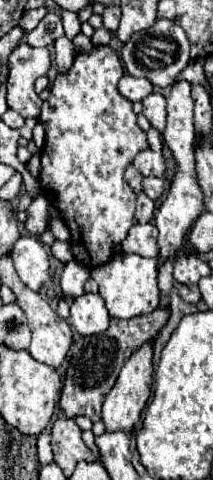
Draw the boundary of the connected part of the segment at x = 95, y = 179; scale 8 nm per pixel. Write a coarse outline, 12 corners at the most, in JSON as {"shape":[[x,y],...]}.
{"shape":[[111,47],[43,101],[39,187],[87,269],[135,219],[147,147]]}

